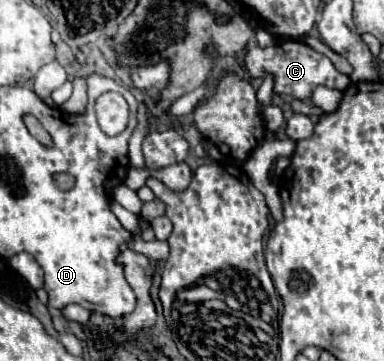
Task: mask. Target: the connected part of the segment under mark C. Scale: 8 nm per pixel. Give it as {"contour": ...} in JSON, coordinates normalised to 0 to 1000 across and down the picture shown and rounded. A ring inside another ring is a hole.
{"contour":[[[768,108],[727,114],[711,130],[690,130],[690,136],[680,136],[674,125],[659,125],[648,147],[638,152],[638,186],[659,219],[690,213],[701,202],[716,208],[716,258],[758,263],[768,274],[805,274],[815,247],[831,235],[883,247],[883,252],[893,252],[909,235],[909,213],[883,202],[846,152],[826,147],[805,125],[768,114]]]}

